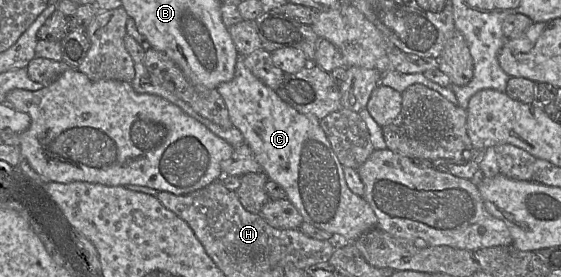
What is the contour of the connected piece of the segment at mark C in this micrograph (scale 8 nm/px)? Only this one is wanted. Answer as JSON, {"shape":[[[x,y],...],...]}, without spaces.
{"shape":[[[238,54],[238,59],[235,65],[235,74],[232,80],[223,82],[216,88],[226,105],[233,126],[242,133],[245,141],[244,143],[246,143],[252,150],[257,162],[261,166],[261,171],[267,175],[269,180],[274,181],[284,189],[284,191],[286,192],[286,198],[296,207],[306,223],[309,223],[318,229],[329,232],[332,235],[339,234],[346,238],[348,241],[354,243],[355,240],[358,239],[361,235],[378,226],[378,219],[373,209],[363,197],[354,194],[348,188],[344,178],[343,165],[339,162],[336,154],[334,153],[329,140],[327,139],[324,131],[320,126],[320,121],[313,115],[306,115],[298,112],[292,106],[284,102],[277,95],[275,90],[266,86],[252,74],[252,72],[244,64],[244,57],[245,56]]]}

